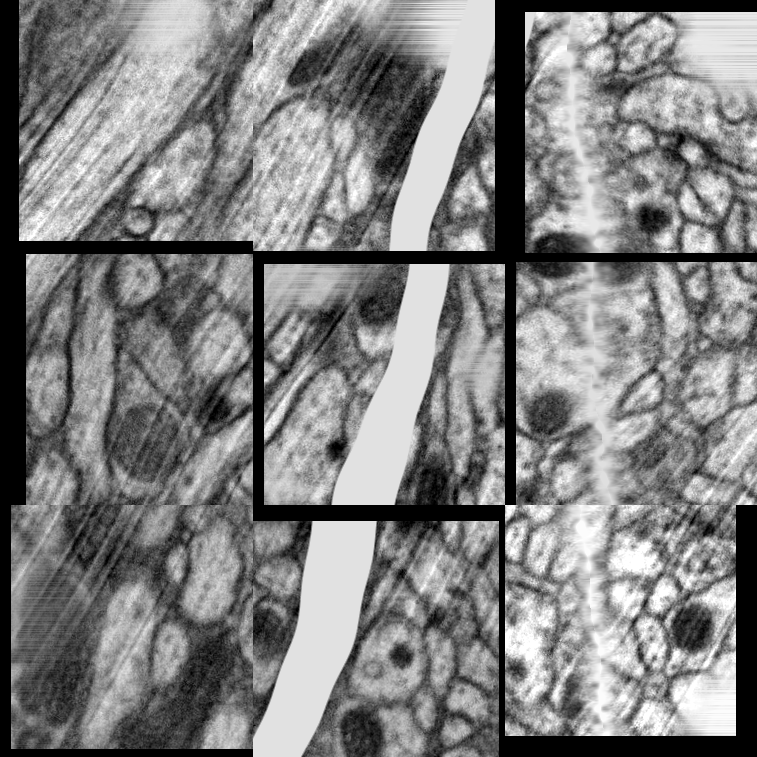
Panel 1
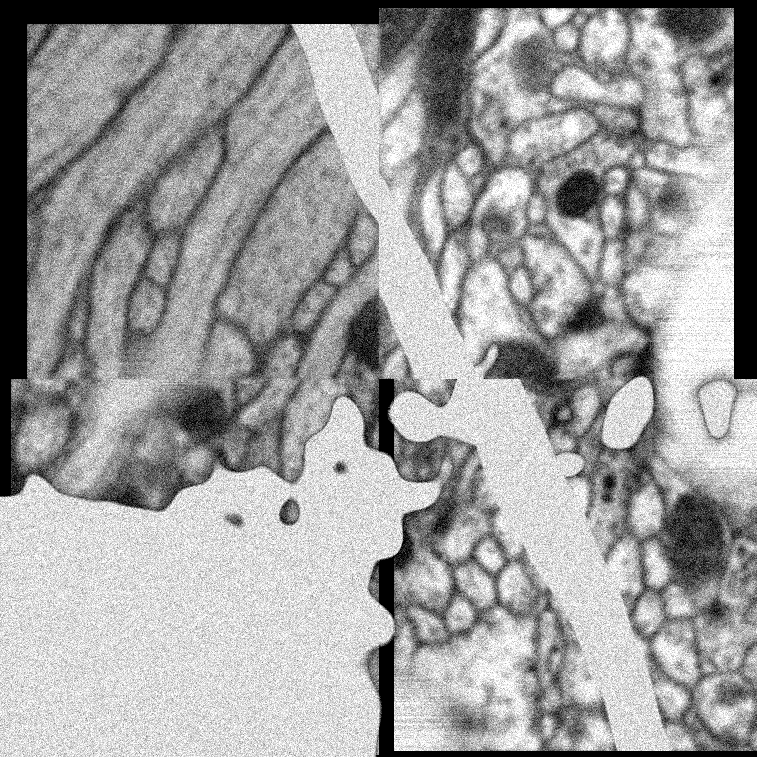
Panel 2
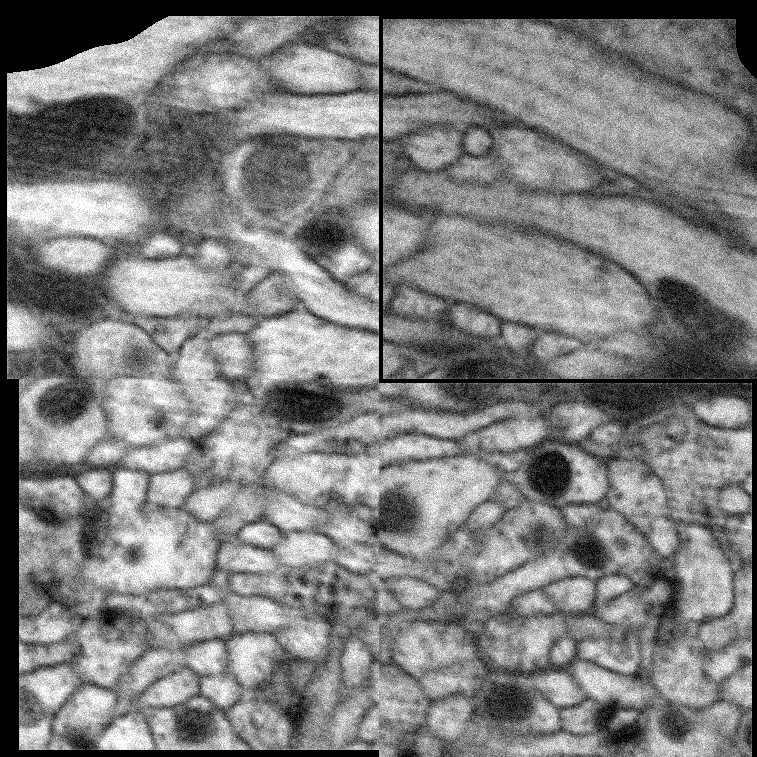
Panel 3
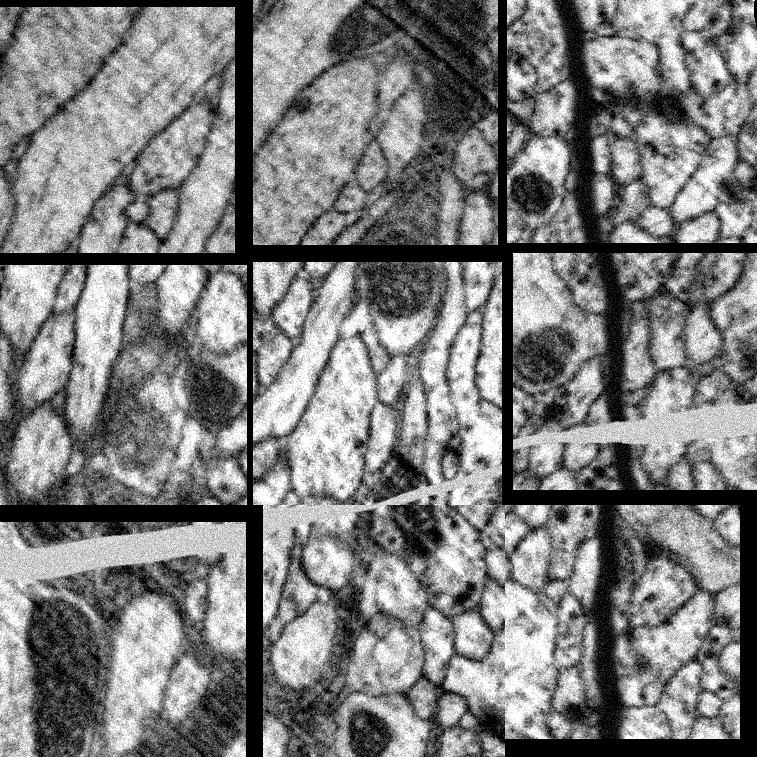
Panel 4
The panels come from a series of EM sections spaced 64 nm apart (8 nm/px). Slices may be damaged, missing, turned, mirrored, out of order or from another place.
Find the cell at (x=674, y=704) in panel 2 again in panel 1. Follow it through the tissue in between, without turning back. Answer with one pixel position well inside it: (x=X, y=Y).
(x=617, y=641)

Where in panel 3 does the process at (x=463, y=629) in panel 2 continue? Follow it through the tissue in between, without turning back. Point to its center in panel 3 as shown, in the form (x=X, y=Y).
(x=207, y=502)

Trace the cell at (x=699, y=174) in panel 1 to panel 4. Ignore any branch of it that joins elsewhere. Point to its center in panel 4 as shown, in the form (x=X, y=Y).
(x=625, y=165)

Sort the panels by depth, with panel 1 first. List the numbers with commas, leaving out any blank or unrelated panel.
1, 3, 4, 2

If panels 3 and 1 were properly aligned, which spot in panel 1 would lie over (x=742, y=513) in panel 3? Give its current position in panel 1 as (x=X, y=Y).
(x=616, y=52)

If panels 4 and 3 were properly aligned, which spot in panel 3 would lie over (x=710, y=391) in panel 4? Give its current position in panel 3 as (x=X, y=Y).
(x=402, y=727)

